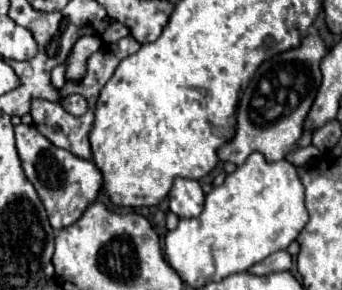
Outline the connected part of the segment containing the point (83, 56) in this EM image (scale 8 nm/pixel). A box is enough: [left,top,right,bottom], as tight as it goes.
[66,37,102,83]

